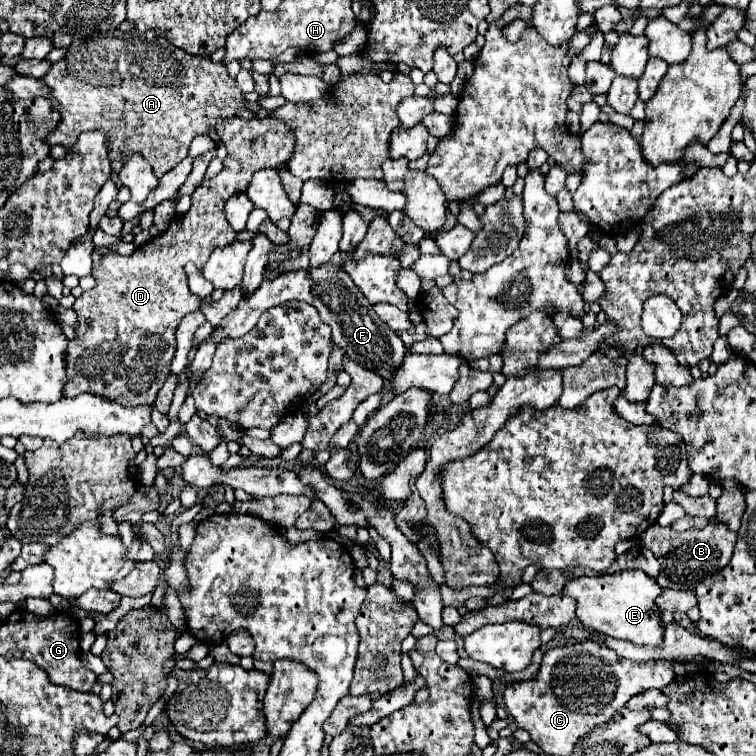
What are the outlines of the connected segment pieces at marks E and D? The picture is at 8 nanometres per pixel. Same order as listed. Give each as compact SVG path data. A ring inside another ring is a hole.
M619 571L613 575L599 577L577 577L571 579L563 593L577 601L577 619L585 629L595 629L605 635L631 641L635 645L659 647L663 641L661 609L655 599L661 595L659 583L645 575L645 571Z
M233 117L233 119L227 119L225 123L217 125L217 135L221 137L221 143L227 147L227 159L223 161L223 169L217 173L217 177L205 179L205 181L195 189L195 215L189 215L189 213L187 213L187 215L183 215L183 217L175 217L173 223L167 227L167 231L165 231L163 235L153 237L153 239L147 241L145 245L137 247L133 255L123 257L123 255L119 255L119 253L105 253L105 255L101 255L101 263L93 267L91 275L95 277L97 285L95 285L93 289L89 289L89 291L83 291L81 297L77 297L77 301L75 301L75 305L73 305L73 309L75 309L77 315L79 315L79 327L75 329L75 331L77 331L77 339L67 347L67 357L65 357L65 361L67 361L67 377L69 377L69 381L67 381L67 385L65 385L65 391L63 391L65 397L75 397L75 395L79 395L79 393L95 393L95 395L107 397L107 399L111 399L111 401L117 401L117 403L121 403L121 405L125 405L125 407L151 405L151 403L155 401L159 389L163 387L163 383L169 379L169 365L171 365L171 359L173 359L173 355L175 355L175 351L177 351L177 347L175 347L175 329L177 329L179 321L183 319L183 315L187 315L187 313L199 309L199 303L201 303L201 299L199 299L197 295L193 295L193 293L189 291L189 285L187 285L187 275L185 275L185 263L187 263L187 259L193 259L193 263L195 263L199 269L202 269L209 259L211 251L215 251L217 247L225 247L225 245L229 245L229 243L235 241L235 235L237 235L237 233L229 227L229 223L227 223L227 219L225 219L225 215L223 215L223 203L225 203L229 197L233 197L233 195L237 195L237 193L243 193L245 187L249 187L249 179L251 179L259 169L277 167L279 163L287 163L287 161L293 157L293 147L295 147L295 135L293 135L293 131L289 131L289 127L285 127L283 119L277 119L277 117L263 117L263 119L251 119L251 121ZM77 351L89 353L91 359L93 359L95 363L99 363L99 365L95 365L97 369L93 369L93 371L99 371L99 373L91 375L91 371L87 371L89 375L85 375L85 373L83 373L85 367L83 367L83 369L79 369L79 367L75 369L75 363L77 363L79 357L81 357Z

